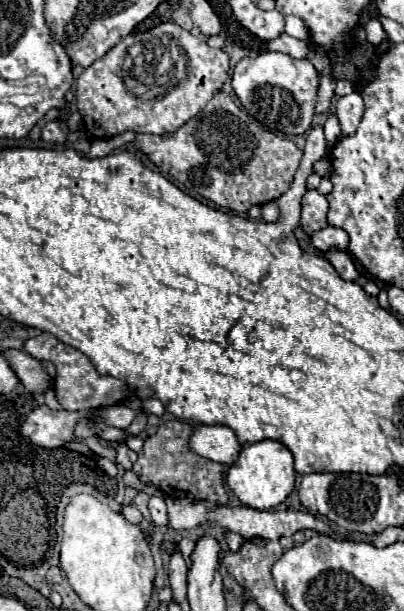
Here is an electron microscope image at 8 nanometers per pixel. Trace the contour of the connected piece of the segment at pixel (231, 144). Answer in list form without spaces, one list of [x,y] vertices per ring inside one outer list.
[[[218,92],[196,118],[174,134],[136,134],[134,144],[160,172],[178,180],[190,192],[240,214],[256,204],[278,200],[292,186],[302,160],[302,150],[294,142],[268,132],[224,92]]]

